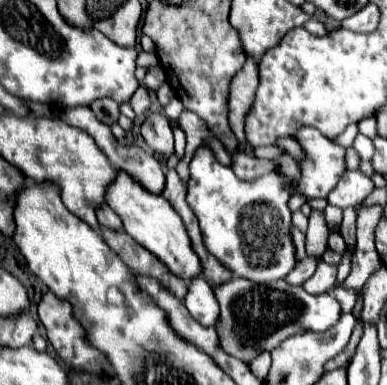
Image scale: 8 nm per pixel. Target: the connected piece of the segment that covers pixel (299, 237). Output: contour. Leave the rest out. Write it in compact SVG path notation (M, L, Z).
M291 225L291 239L295 245L295 259L301 261L305 257L305 233L299 231L295 225Z

